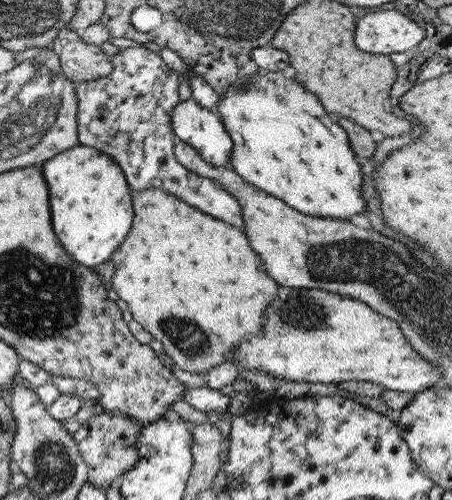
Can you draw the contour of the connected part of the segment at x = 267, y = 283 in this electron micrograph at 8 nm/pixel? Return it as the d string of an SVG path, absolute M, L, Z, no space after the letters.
M160 188L131 190L131 197L133 216L130 231L128 231L126 239L120 243L120 247L110 256L110 261L114 265L114 274L107 288L111 296L126 302L127 311L132 315L132 321L139 323L156 341L162 344L164 353L178 366L178 369L188 372L204 372L224 361L230 361L230 358L233 357L233 347L237 347L244 336L252 336L264 328L262 327L264 324L263 312L270 299L275 297L280 285L266 275L260 256L251 249L247 237L238 227L232 227L226 222L210 217Z

